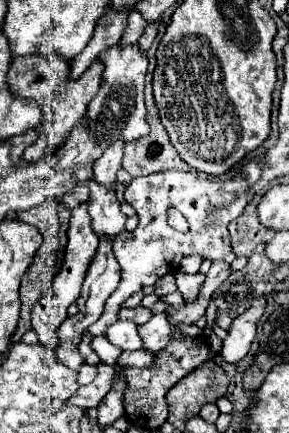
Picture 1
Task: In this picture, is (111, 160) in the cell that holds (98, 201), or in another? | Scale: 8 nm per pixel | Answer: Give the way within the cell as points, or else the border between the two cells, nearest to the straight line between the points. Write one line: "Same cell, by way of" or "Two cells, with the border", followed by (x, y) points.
Two cells, with the border (91, 180), (97, 182), (97, 184), (101, 185), (104, 189), (115, 189)

